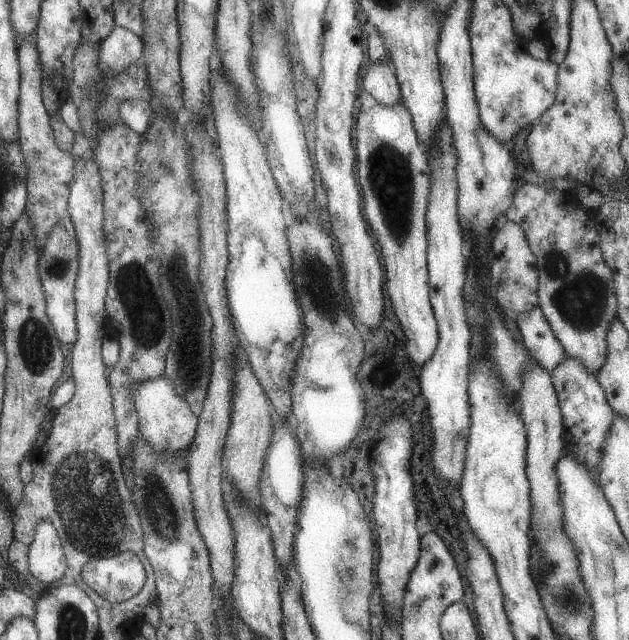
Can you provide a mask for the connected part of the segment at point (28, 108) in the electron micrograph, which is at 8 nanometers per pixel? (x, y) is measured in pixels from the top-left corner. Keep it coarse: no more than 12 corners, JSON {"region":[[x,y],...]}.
{"region":[[33,32],[18,44],[16,139],[38,247],[68,215],[73,158],[41,97]]}

